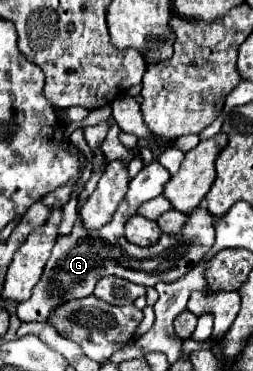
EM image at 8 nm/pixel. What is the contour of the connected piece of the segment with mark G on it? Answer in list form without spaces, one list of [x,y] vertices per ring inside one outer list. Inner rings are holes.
[[[152,162],[150,166],[142,168],[140,174],[130,182],[130,190],[128,190],[126,198],[120,202],[116,214],[112,216],[112,220],[106,226],[102,226],[98,230],[86,230],[86,228],[82,228],[80,218],[78,218],[72,234],[68,234],[68,238],[56,240],[56,246],[52,250],[48,266],[42,272],[38,286],[34,286],[32,296],[26,302],[18,304],[18,318],[22,322],[48,320],[50,314],[58,306],[62,306],[74,298],[90,296],[94,292],[96,282],[104,276],[126,278],[140,286],[156,286],[158,282],[174,282],[176,278],[182,278],[190,268],[194,268],[200,262],[200,258],[214,244],[214,218],[202,206],[200,206],[198,214],[192,214],[192,224],[186,224],[186,230],[182,230],[180,242],[176,238],[166,238],[166,250],[158,250],[158,258],[148,258],[148,252],[144,252],[144,258],[140,258],[142,256],[140,248],[134,248],[124,238],[126,220],[132,214],[136,214],[140,204],[144,204],[150,198],[160,196],[168,178],[170,178],[170,172],[162,164]]]

